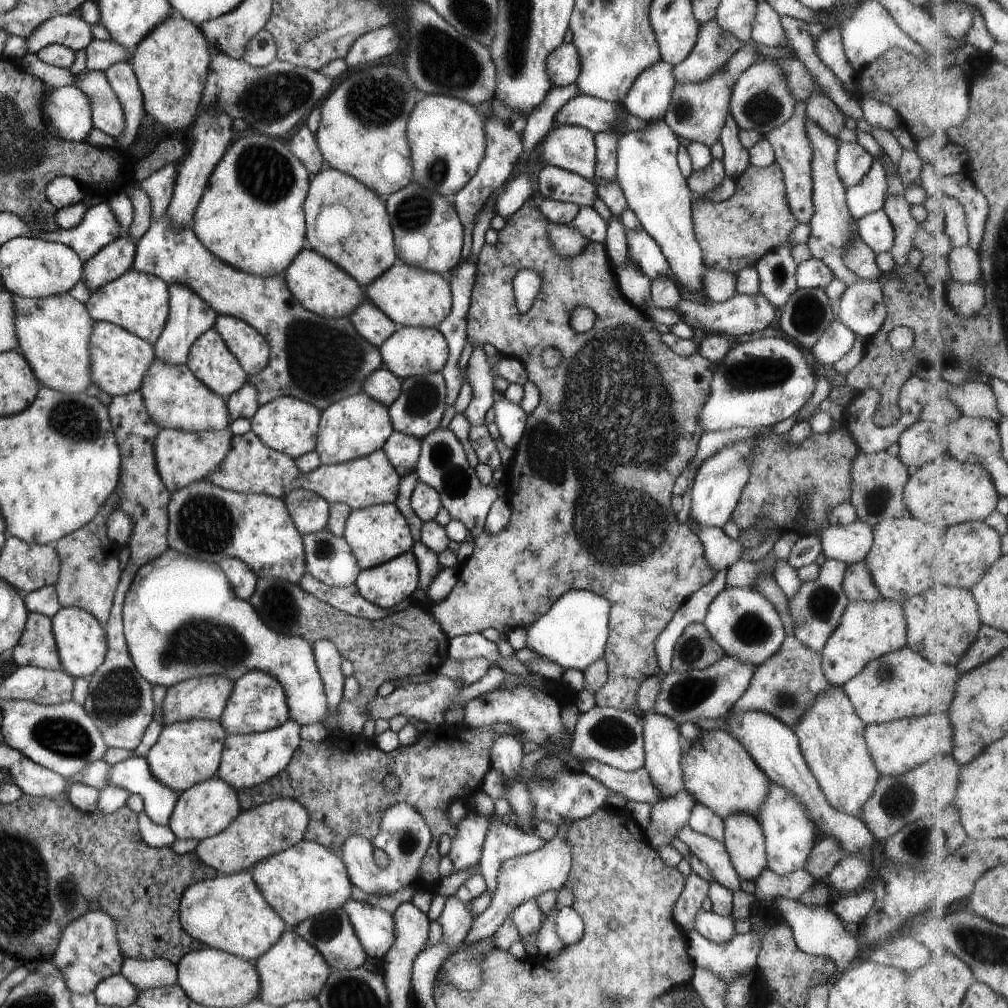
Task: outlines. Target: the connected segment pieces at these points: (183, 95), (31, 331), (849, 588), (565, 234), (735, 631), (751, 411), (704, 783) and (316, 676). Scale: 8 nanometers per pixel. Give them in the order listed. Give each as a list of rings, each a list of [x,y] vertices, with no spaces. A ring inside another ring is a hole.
[[[174,12],[150,30],[132,53],[131,63],[148,117],[163,132],[172,135],[190,126],[202,98],[213,53],[199,25]]]
[[[68,293],[39,299],[16,295],[14,303],[19,335],[18,351],[31,363],[42,386],[63,393],[84,393],[93,383],[88,340],[94,326],[85,303],[74,300]]]
[[[864,561],[848,565],[843,578],[842,588],[849,602],[876,602],[876,600],[884,599],[884,596],[880,594],[880,590],[878,590],[872,580],[872,572],[868,570],[868,566],[865,565]]]
[[[548,222],[546,228],[548,228],[548,240],[552,244],[552,250],[556,254],[560,254],[562,258],[582,254],[584,248],[590,244],[590,240],[584,234],[570,228],[568,223],[556,224],[556,222]]]
[[[726,586],[712,600],[703,623],[712,638],[725,650],[725,654],[756,667],[774,654],[787,636],[780,614],[774,610],[774,606],[762,594],[740,587]]]
[[[767,333],[754,335],[751,340],[732,345],[728,354],[716,362],[708,400],[700,406],[696,422],[704,432],[728,430],[731,426],[770,427],[790,418],[810,400],[816,379],[804,352],[796,343]]]
[[[703,730],[702,738],[682,754],[684,788],[714,814],[726,820],[730,814],[750,814],[757,818],[770,790],[768,775],[752,760],[744,747],[726,730]]]
[[[168,548],[152,562],[146,562],[136,572],[123,606],[123,629],[130,658],[150,684],[166,686],[208,675],[221,675],[234,682],[250,670],[262,670],[276,678],[286,693],[290,719],[300,726],[322,724],[328,718],[328,702],[323,680],[318,670],[313,646],[296,634],[280,634],[266,626],[248,599],[236,596],[219,563],[199,561]]]

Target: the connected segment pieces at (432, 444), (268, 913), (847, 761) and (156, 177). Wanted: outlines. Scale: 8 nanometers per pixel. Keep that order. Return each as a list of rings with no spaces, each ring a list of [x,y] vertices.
[[[438,427],[422,439],[415,471],[420,482],[432,486],[440,494],[441,504],[448,510],[451,518],[460,518],[474,537],[485,528],[485,520],[492,503],[499,496],[507,494],[504,483],[488,486],[480,484],[476,469],[468,462],[464,447],[448,428],[440,430]]]
[[[247,870],[228,875],[217,874],[214,878],[194,882],[184,890],[179,911],[182,928],[192,938],[213,949],[253,962],[266,954],[287,929],[284,920],[265,901]]]
[[[835,685],[828,686],[824,694],[816,694],[812,706],[808,706],[796,726],[792,726],[794,734],[799,738],[802,756],[830,806],[855,817],[860,816],[863,806],[872,796],[880,775],[864,738],[865,726],[843,686]]]
[[[170,162],[150,172],[148,182],[136,186],[142,188],[152,200],[152,222],[160,220],[168,210],[177,176],[174,162]]]

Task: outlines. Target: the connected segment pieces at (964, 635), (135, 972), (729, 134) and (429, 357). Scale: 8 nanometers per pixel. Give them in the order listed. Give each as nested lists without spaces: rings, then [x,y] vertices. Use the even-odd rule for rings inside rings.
[[[935,586],[908,598],[903,604],[907,620],[907,646],[928,662],[942,662],[958,666],[968,650],[979,640],[985,621],[980,605],[971,590],[951,586]]]
[[[162,957],[152,960],[125,958],[120,973],[125,983],[134,985],[137,990],[176,985],[178,978],[177,965]]]
[[[728,111],[726,123],[719,138],[724,149],[724,156],[721,161],[724,165],[725,173],[735,178],[738,178],[748,168],[750,160],[749,150],[740,144],[738,131],[738,125],[730,111]]]
[[[401,325],[399,329],[378,347],[380,349],[385,367],[394,372],[403,381],[410,376],[438,372],[444,368],[449,358],[449,346],[444,335],[436,328],[409,327]]]

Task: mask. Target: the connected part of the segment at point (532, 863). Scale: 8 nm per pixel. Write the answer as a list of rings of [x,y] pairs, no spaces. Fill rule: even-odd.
[[[572,820],[560,824],[554,838],[546,841],[546,846],[542,846],[534,852],[518,854],[518,856],[502,862],[497,876],[497,890],[491,898],[490,905],[480,916],[474,918],[474,922],[470,924],[470,930],[466,932],[464,942],[472,944],[472,942],[492,936],[496,929],[500,928],[506,916],[511,914],[520,903],[548,890],[559,891],[564,886],[572,866],[572,848],[566,842],[566,834],[568,834],[570,824],[572,824]]]

